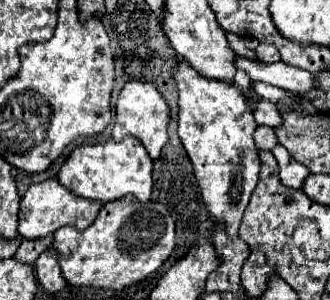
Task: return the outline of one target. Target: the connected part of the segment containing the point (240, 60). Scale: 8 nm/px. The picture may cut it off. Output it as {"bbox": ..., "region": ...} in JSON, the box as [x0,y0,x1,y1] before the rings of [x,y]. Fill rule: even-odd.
{"bbox":[235,55,313,95],"region":[[[237,55],[235,67],[245,71],[251,77],[251,81],[265,81],[269,85],[275,85],[275,87],[291,91],[291,93],[301,95],[301,93],[307,93],[309,89],[313,89],[313,77],[309,71],[287,65],[283,61],[277,61],[273,65],[261,65],[259,61],[251,61],[251,59]]]}

